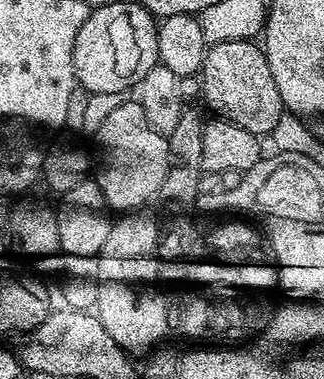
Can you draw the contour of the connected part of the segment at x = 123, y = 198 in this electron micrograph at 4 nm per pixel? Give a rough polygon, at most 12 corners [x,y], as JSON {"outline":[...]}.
{"outline":[[126,99],[96,134],[111,210],[159,196],[167,138]]}

